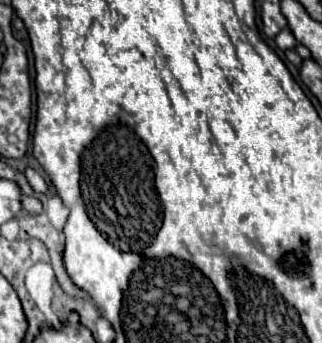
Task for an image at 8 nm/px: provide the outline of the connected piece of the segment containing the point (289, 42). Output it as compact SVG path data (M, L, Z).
M283 29L277 37L275 37L275 43L279 45L279 49L283 49L283 51L287 49L293 49L298 44L295 37L291 35L291 31L289 29Z

